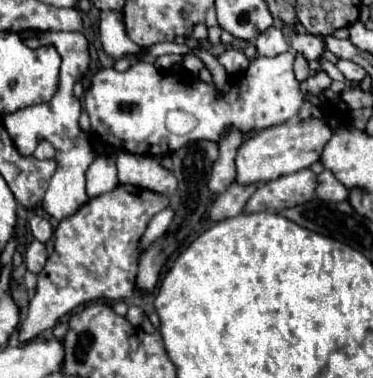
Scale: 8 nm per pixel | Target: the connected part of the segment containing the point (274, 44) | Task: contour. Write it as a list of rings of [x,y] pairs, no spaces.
[[[269,28],[269,30],[261,32],[255,46],[257,46],[259,56],[279,56],[289,50],[289,44],[287,44],[283,32],[277,28]]]

